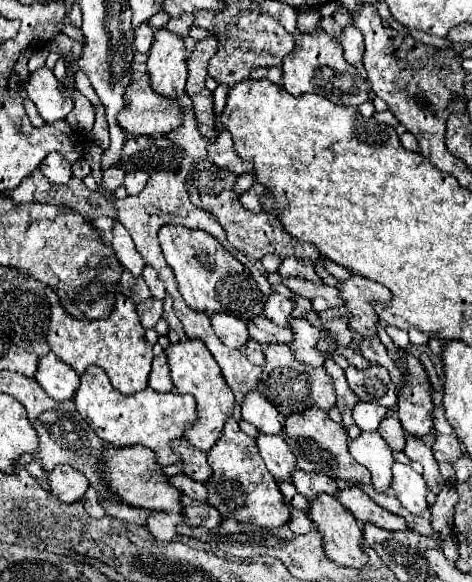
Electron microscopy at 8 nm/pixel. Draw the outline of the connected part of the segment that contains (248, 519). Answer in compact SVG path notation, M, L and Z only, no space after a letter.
M228 418L216 448L212 448L206 456L214 470L212 478L206 482L208 504L212 504L224 518L236 518L238 522L260 528L278 528L290 522L290 506L284 502L278 482L268 472L264 460L260 460L256 442L238 428L234 418Z

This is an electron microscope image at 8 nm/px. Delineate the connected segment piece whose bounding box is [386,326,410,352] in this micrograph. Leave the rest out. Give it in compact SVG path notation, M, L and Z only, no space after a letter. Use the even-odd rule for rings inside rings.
M386 326L386 332L388 332L388 336L392 338L392 342L398 346L398 348L402 348L404 352L408 352L410 348L410 340L408 340L408 334L406 332L402 332L402 330L398 330L398 328L392 328L392 326Z

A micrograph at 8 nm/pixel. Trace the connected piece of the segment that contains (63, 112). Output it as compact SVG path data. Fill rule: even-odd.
M46 66L30 74L26 82L26 92L30 100L36 104L44 122L48 124L66 118L74 108L74 100L70 92Z

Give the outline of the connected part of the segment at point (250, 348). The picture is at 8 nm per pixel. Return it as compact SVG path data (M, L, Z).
M248 340L246 358L256 366L264 366L264 352L262 352L262 346L256 340Z

